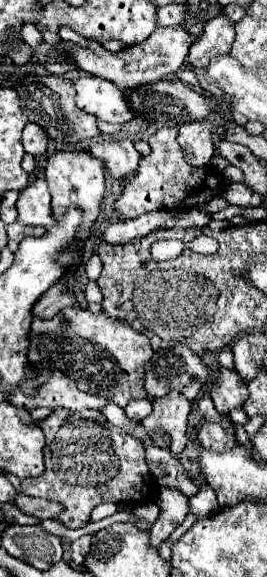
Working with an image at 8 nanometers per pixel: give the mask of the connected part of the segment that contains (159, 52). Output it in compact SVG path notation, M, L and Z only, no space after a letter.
M159 27L143 43L125 47L119 53L109 53L107 49L103 49L103 45L95 43L95 41L89 41L87 49L81 49L79 45L69 43L69 49L73 49L73 61L83 71L87 71L89 75L107 79L107 81L115 83L119 89L135 89L139 85L161 81L163 77L177 73L179 67L183 65L183 59L187 55L191 43L193 43L193 37L185 29L181 29L181 27Z

